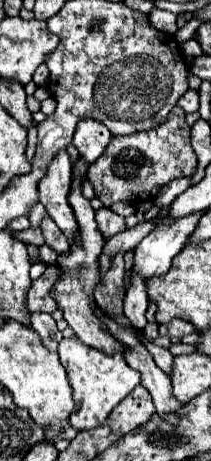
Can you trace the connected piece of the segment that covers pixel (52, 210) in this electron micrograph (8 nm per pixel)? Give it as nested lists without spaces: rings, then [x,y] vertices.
[[[60,150],[54,156],[54,162],[46,168],[46,174],[38,182],[38,196],[40,204],[44,204],[46,212],[58,224],[58,228],[74,240],[78,234],[78,224],[74,222],[72,208],[68,206],[68,192],[72,182],[72,164],[66,150]]]

